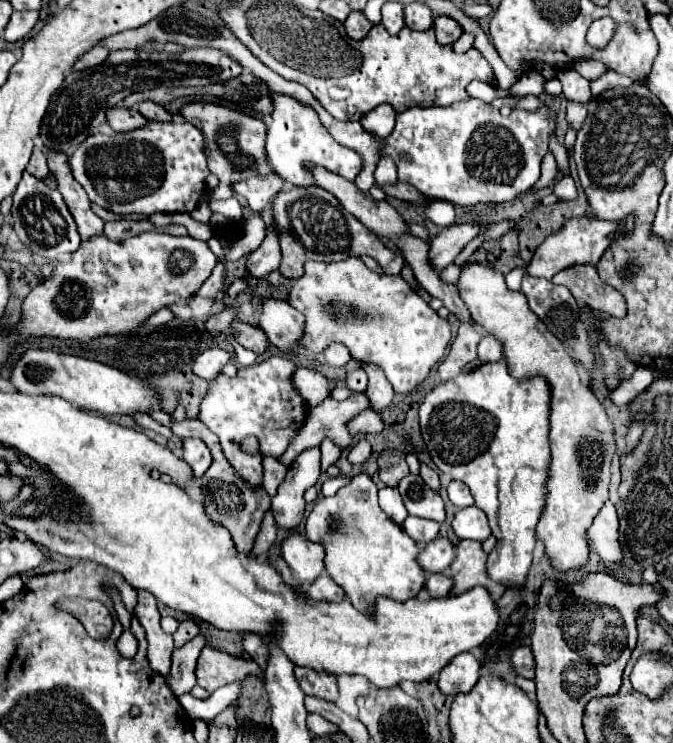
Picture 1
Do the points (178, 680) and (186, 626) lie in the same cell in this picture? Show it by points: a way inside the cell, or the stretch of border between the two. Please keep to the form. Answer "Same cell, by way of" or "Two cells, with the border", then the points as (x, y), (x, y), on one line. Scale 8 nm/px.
Two cells, with the border (174, 649), (180, 649), (181, 647), (183, 647), (183, 645), (186, 645), (189, 641), (192, 641), (197, 635), (200, 635), (202, 633)

